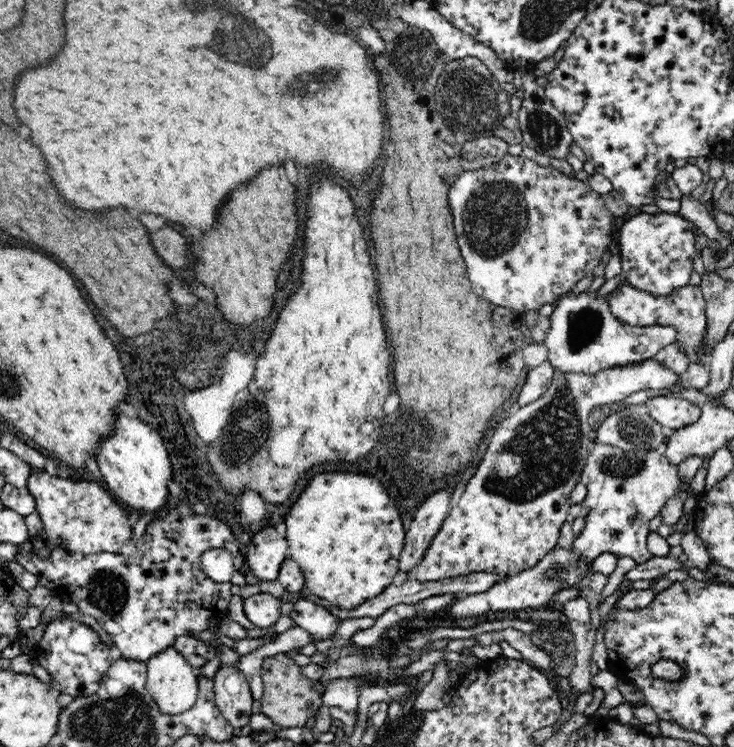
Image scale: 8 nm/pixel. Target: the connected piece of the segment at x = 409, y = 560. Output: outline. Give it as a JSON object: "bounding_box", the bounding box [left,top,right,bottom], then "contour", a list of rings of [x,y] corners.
{"bounding_box":[399,488,452,573],"contour":[[[452,488],[439,489],[431,494],[413,516],[413,522],[405,534],[399,570],[405,573],[418,566],[427,548],[447,518]]]}

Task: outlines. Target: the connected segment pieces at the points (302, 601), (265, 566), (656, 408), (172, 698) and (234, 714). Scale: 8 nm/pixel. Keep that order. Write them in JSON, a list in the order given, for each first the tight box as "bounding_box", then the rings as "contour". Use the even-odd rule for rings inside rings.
[{"bounding_box":[290,598,341,640],"contour":[[[300,598],[295,602],[290,617],[296,627],[308,631],[316,640],[324,640],[334,635],[341,622],[340,618],[334,616],[326,608],[306,598]]]},{"bounding_box":[244,528,289,581],"contour":[[[262,528],[260,532],[254,530],[254,538],[245,548],[244,569],[252,571],[262,581],[276,580],[282,562],[289,555],[286,540],[276,532],[276,528]]]},{"bounding_box":[644,396,702,428],"contour":[[[658,396],[644,402],[650,417],[666,428],[684,428],[696,422],[702,414],[697,405],[677,396]]]},{"bounding_box":[146,646,202,714],"contour":[[[169,646],[162,650],[146,663],[147,667],[147,691],[152,695],[158,708],[164,714],[182,714],[190,710],[198,700],[202,685],[198,680],[196,668],[192,667],[180,652]]]},{"bounding_box":[213,664,254,727],"contour":[[[230,664],[220,665],[213,677],[215,703],[233,727],[249,724],[254,702],[248,679]]]}]

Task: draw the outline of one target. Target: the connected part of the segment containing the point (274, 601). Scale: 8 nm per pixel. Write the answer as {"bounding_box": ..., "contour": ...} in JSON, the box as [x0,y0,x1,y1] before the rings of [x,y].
{"bounding_box":[243,591,282,628],"contour":[[[260,591],[243,599],[243,612],[252,624],[260,628],[268,628],[280,618],[282,604],[280,598]]]}

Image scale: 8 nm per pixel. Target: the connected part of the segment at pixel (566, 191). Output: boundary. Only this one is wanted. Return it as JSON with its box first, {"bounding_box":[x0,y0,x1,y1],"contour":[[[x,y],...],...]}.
{"bounding_box":[447,153,613,313],"contour":[[[506,153],[506,156],[492,167],[463,171],[448,189],[447,197],[453,214],[459,249],[465,262],[466,275],[473,291],[480,298],[484,298],[496,306],[518,310],[522,313],[527,310],[538,310],[544,304],[550,304],[561,295],[566,295],[577,282],[580,282],[584,276],[590,275],[594,268],[600,264],[602,255],[608,251],[608,244],[613,240],[611,233],[613,214],[606,207],[603,195],[596,193],[587,181],[568,177],[552,165],[540,166],[536,161],[524,158],[522,155],[514,156]]]}

